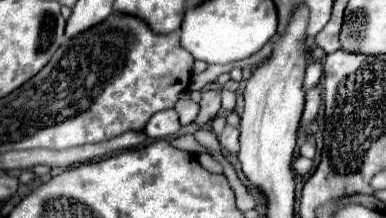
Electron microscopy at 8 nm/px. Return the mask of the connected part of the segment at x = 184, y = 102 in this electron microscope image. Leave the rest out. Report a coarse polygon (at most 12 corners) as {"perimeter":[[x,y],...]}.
{"perimeter":[[191,99],[175,103],[181,125],[195,121],[199,105]]}

